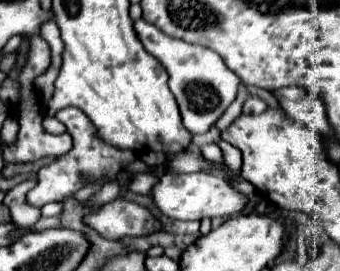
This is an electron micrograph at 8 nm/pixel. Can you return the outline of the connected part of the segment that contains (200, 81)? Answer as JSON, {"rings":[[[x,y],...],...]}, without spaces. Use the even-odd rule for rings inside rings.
{"rings":[[[143,19],[135,21],[135,33],[141,39],[143,47],[165,65],[169,73],[169,87],[181,109],[185,129],[191,135],[207,133],[223,115],[223,111],[233,103],[241,79],[233,71],[229,71],[229,67],[225,67],[225,63],[215,51],[199,45],[189,45],[185,41],[181,43],[181,39],[161,33],[155,25]]]}

